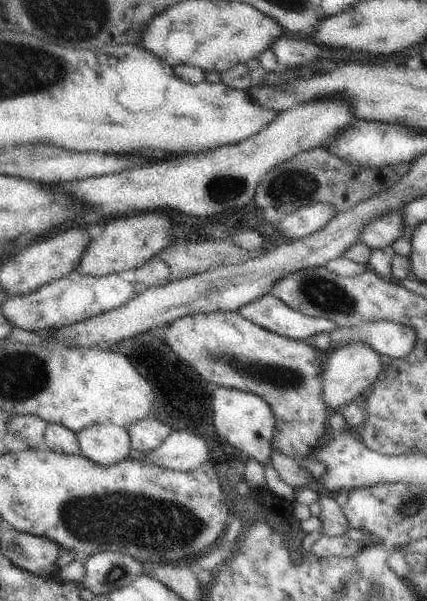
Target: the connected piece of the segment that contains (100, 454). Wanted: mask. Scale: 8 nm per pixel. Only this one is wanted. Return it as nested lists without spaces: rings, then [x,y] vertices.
[[[114,424],[90,426],[77,433],[80,456],[103,466],[117,465],[131,453],[130,436],[125,428]]]

